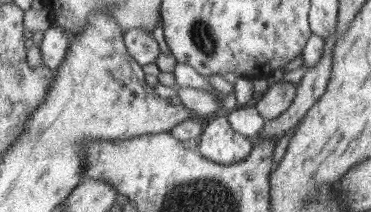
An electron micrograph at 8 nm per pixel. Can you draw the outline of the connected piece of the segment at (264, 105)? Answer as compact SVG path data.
M288 82L271 86L253 101L254 107L262 119L272 121L289 108L295 98L296 90L297 85Z

